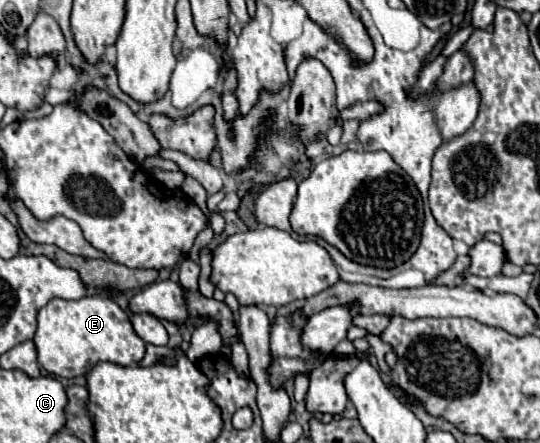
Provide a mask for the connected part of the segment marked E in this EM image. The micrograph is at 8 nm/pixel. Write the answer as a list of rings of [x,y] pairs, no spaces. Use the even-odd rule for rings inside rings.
[[[88,295],[76,301],[52,299],[38,313],[38,331],[34,335],[34,343],[38,349],[38,363],[52,375],[58,377],[80,377],[86,375],[96,363],[110,361],[116,365],[136,365],[142,361],[146,353],[146,343],[136,335],[130,315],[118,307],[116,301],[102,295]]]

